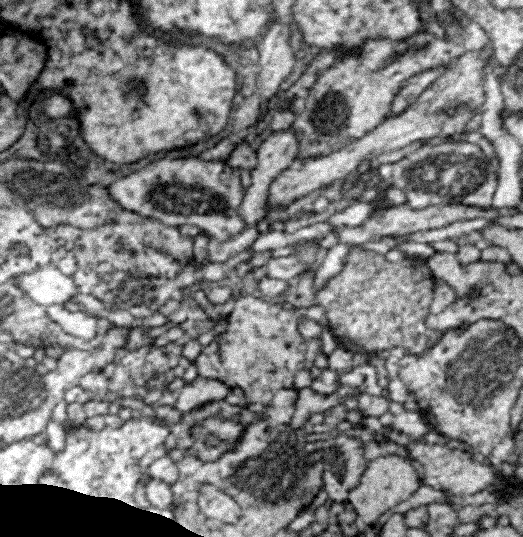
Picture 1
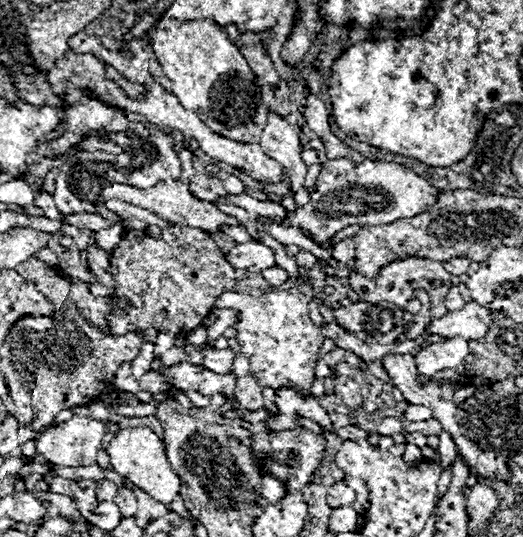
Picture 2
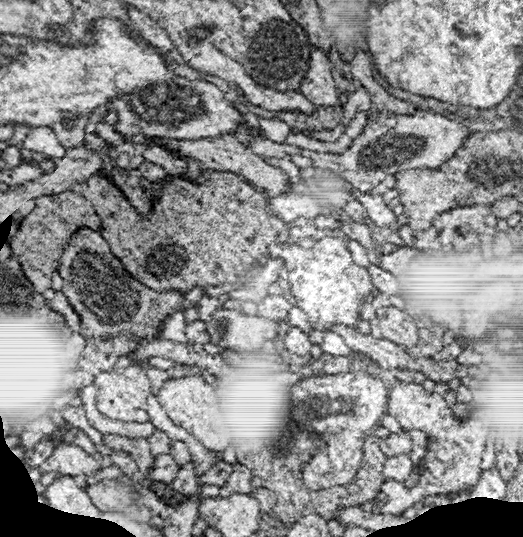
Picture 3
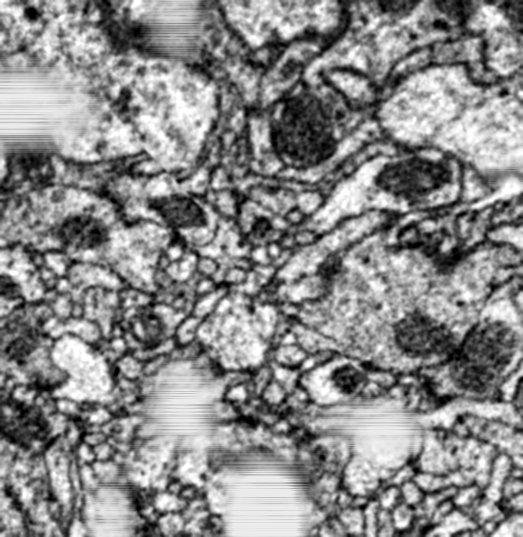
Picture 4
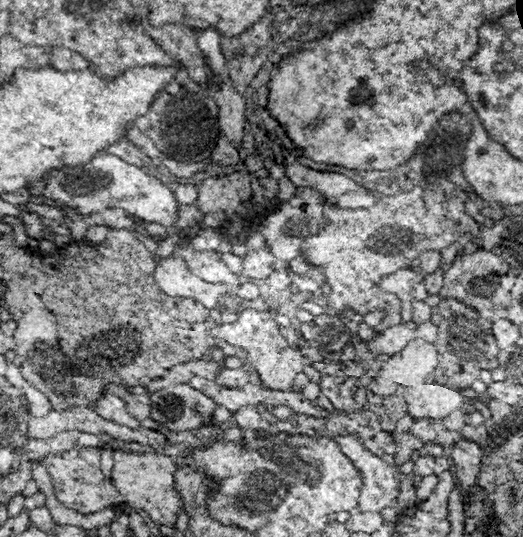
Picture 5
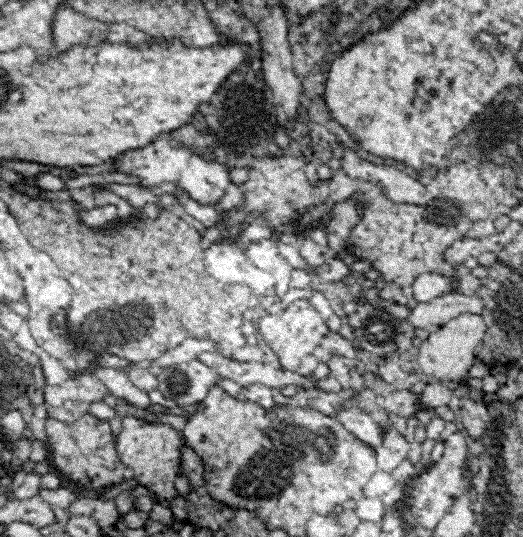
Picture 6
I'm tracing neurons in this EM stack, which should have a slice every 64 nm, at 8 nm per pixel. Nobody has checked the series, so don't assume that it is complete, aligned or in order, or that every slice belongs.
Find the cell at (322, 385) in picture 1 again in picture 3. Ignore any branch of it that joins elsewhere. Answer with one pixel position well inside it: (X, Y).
(274, 308)

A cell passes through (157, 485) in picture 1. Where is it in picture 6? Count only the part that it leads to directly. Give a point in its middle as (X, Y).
(367, 534)

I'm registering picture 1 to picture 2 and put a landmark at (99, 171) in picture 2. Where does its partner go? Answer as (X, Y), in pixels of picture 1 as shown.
(448, 163)

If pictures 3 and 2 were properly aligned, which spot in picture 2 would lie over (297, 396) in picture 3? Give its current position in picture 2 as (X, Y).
(246, 445)

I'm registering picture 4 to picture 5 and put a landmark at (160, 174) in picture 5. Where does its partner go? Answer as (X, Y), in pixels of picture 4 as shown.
(334, 175)

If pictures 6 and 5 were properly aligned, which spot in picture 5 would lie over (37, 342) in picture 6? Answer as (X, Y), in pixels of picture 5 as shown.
(25, 373)

